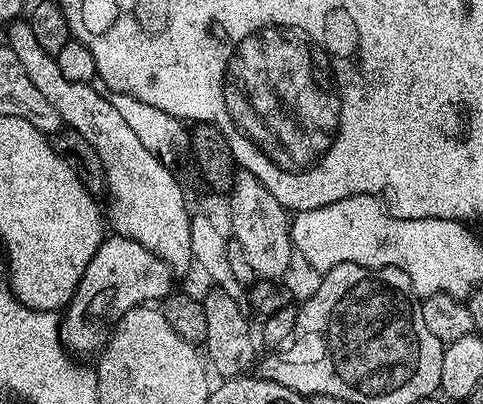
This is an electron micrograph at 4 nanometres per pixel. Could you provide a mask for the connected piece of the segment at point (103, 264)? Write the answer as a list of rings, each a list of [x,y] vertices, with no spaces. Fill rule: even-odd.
[[[108,236],[97,247],[93,259],[89,259],[89,267],[85,267],[85,275],[81,275],[81,283],[77,283],[77,291],[59,323],[60,334],[70,352],[98,354],[105,341],[102,336],[99,338],[99,329],[91,321],[114,323],[130,309],[162,302],[172,292],[171,280],[171,268],[153,251],[128,237]]]

